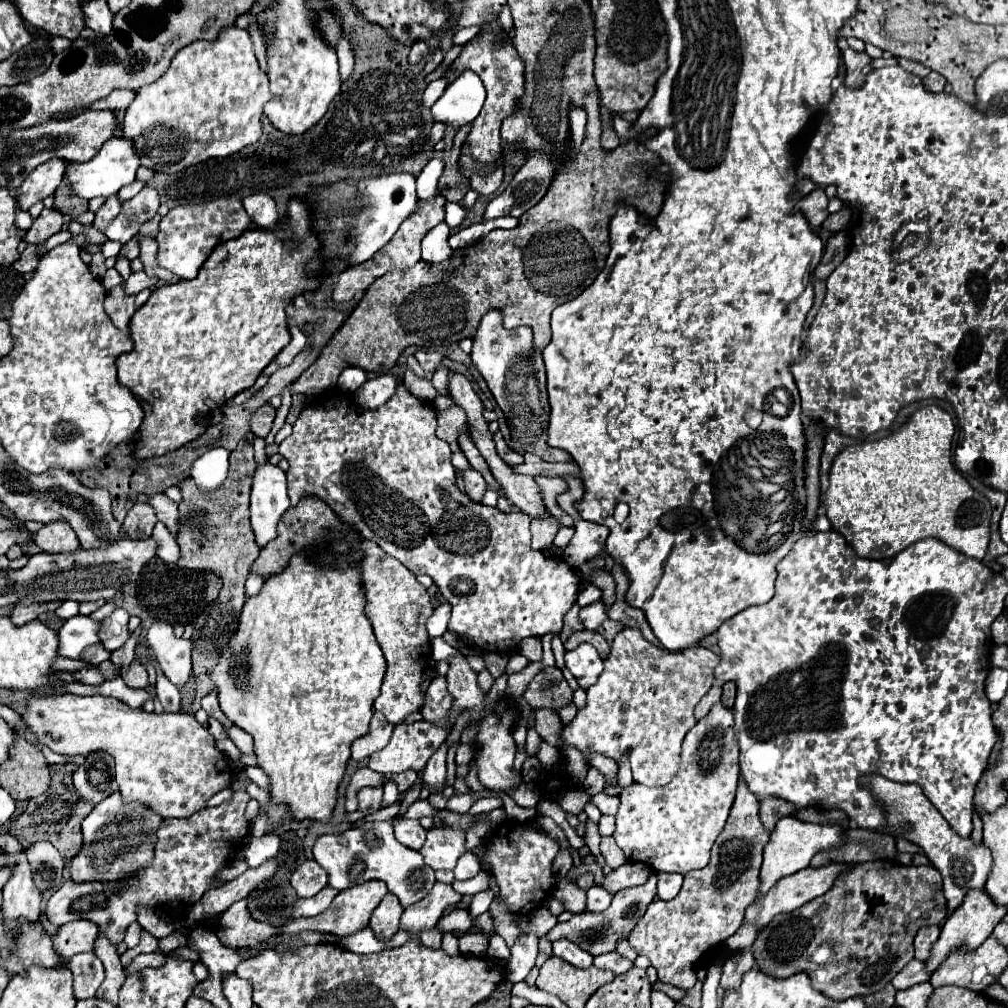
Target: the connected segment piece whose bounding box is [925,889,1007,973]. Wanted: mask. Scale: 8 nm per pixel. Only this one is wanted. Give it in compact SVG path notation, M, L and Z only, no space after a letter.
M973 889L971 893L967 893L967 901L963 901L963 905L959 905L959 909L955 909L955 913L945 921L943 929L941 929L941 937L937 939L935 947L933 947L933 955L931 959L927 959L927 971L933 973L939 963L959 945L965 945L969 949L977 949L995 929L995 925L999 921L1003 921L1003 917L1007 915L1007 909L1003 907L997 907L991 897L987 897L987 891L985 889Z

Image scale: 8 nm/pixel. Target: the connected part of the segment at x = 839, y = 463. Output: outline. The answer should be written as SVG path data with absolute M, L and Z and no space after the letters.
M927 405L917 409L909 417L909 421L891 435L879 441L863 441L845 447L833 459L833 467L829 471L829 489L825 493L827 517L859 557L867 559L895 557L911 543L925 537L935 537L967 557L983 559L989 545L991 503L981 493L977 493L975 497L975 489L955 469L951 461L953 433L955 425L951 415L937 405Z

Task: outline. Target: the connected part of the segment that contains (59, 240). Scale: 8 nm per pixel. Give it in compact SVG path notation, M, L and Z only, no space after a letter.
M65 230L52 235L47 241L45 241L45 243L41 243L40 245L43 247L43 250L47 252L54 247L66 242L70 238L72 238L72 234L68 230Z

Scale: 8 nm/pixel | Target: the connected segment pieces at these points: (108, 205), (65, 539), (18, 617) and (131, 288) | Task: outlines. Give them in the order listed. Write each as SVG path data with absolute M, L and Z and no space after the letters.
M119 195L115 197L107 197L103 207L95 213L95 221L93 221L93 227L97 227L99 231L103 231L111 219L117 217L117 213L121 211L121 201L119 201Z
M53 521L53 523L43 525L37 531L35 543L43 553L53 553L53 555L73 553L79 549L79 539L75 537L67 521Z
M47 601L47 603L31 603L29 607L27 605L15 605L13 613L11 613L11 621L15 625L25 625L33 619L37 619L39 615L43 613L49 613L49 611L55 611L59 607L57 601Z
M131 273L131 277L125 281L125 291L129 293L129 295L137 295L139 291L143 291L143 289L151 289L151 287L155 287L159 283L159 279L157 277L149 277L147 273Z

